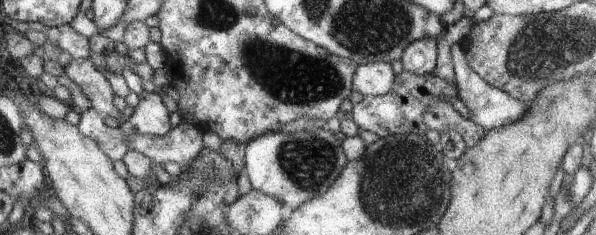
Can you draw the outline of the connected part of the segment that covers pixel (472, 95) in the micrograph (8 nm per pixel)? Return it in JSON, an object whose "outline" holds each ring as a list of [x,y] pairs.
{"outline":[[[460,42],[453,43],[451,46],[451,59],[457,82],[457,96],[469,108],[472,116],[470,120],[479,124],[486,132],[511,125],[529,112],[530,103],[514,98],[511,94],[489,85],[470,68]]]}

